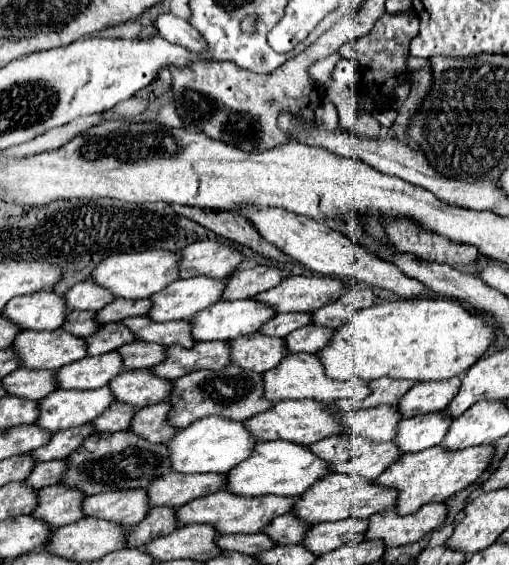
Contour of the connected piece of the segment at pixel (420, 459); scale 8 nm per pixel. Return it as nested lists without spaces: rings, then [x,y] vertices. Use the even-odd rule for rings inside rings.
[[[435,446],[435,448],[421,450],[419,454],[401,454],[401,458],[397,462],[393,462],[375,480],[375,484],[393,488],[397,492],[397,500],[395,500],[397,514],[407,516],[407,514],[419,510],[419,506],[423,506],[423,504],[445,502],[459,490],[473,484],[481,476],[481,472],[489,466],[491,456],[493,456],[493,446],[475,446],[475,448],[467,448],[467,450],[455,450],[451,454],[443,454],[443,448]]]

